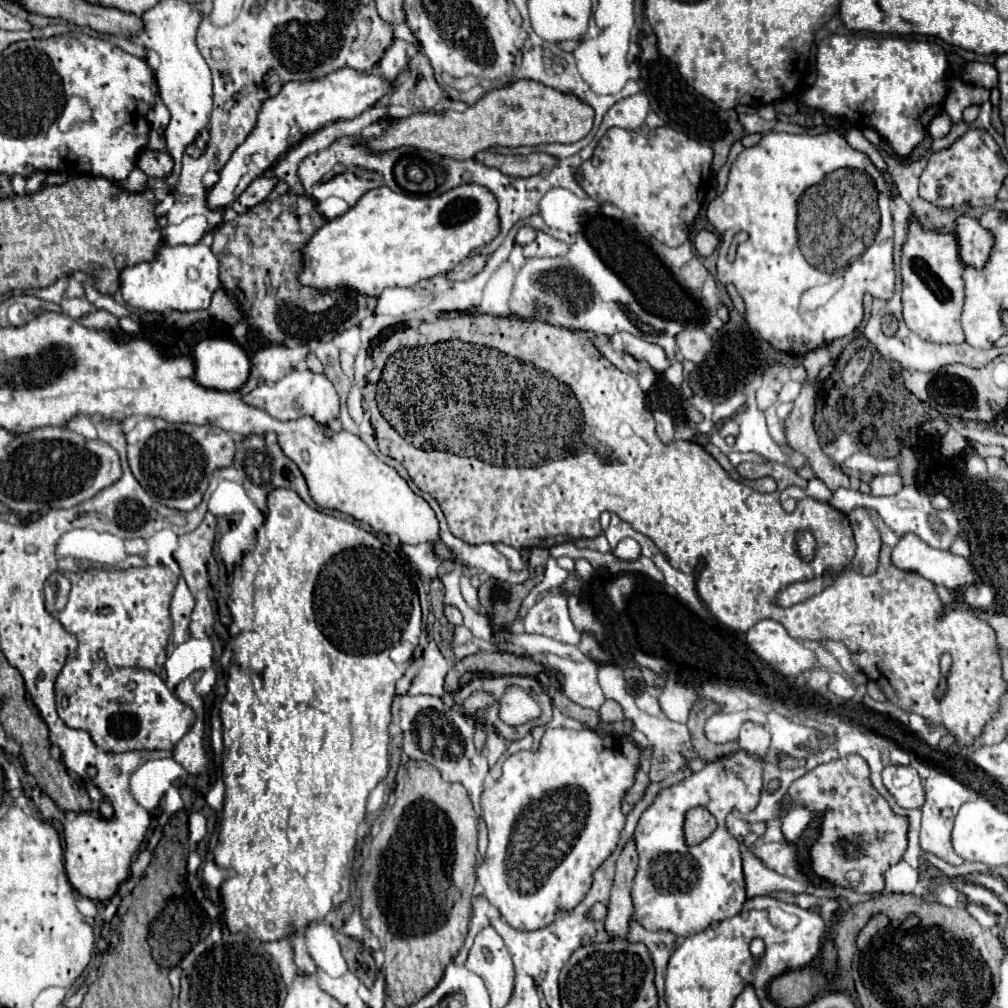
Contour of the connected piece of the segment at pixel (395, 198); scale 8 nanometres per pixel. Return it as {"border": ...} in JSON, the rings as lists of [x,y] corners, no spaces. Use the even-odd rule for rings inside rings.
{"border":[[[462,184],[444,194],[420,196],[394,192],[388,186],[366,192],[344,216],[328,220],[304,248],[304,270],[300,282],[304,286],[316,286],[320,290],[334,290],[338,286],[350,286],[366,296],[380,296],[388,286],[414,286],[424,278],[432,278],[442,272],[450,272],[456,264],[466,260],[472,250],[478,250],[492,242],[500,232],[498,200],[480,184]]]}

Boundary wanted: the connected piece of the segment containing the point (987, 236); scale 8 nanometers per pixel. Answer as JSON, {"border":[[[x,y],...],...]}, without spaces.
{"border":[[[958,218],[956,238],[960,246],[960,260],[972,268],[984,268],[994,244],[992,232],[986,230],[978,220]]]}

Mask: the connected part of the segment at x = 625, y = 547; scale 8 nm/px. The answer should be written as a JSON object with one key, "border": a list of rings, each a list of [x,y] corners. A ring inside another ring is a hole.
{"border":[[[622,540],[616,548],[614,548],[614,554],[616,556],[620,556],[620,558],[624,558],[624,560],[634,560],[636,556],[640,556],[640,546],[638,546],[638,542],[634,542],[634,540]],[[630,556],[634,556],[634,558],[630,558]]]}

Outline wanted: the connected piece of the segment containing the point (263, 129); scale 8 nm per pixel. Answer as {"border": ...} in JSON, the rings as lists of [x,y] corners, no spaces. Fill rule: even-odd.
{"border":[[[338,68],[328,76],[320,76],[316,80],[300,80],[300,82],[284,82],[280,92],[260,106],[256,128],[248,134],[246,142],[232,152],[228,164],[220,170],[218,184],[208,194],[208,206],[230,206],[252,180],[264,174],[274,160],[288,152],[292,144],[298,144],[304,136],[320,130],[322,126],[338,120],[350,120],[360,116],[366,108],[374,106],[382,96],[392,92],[392,84],[382,76],[362,74],[354,68]]]}

